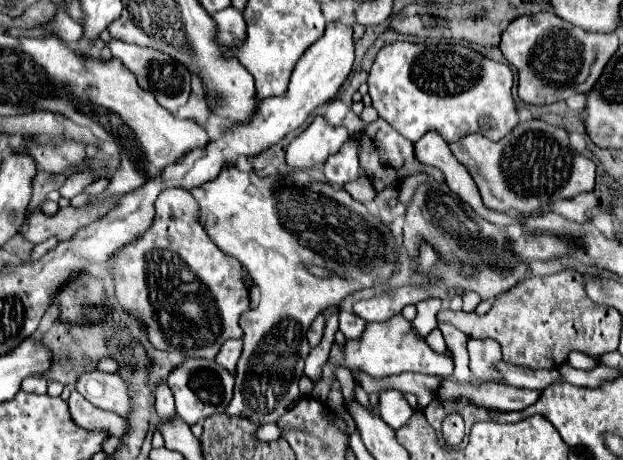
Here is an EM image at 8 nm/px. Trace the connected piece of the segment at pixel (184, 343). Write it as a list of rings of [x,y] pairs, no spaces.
[[[165,189],[155,201],[151,227],[109,259],[109,271],[115,281],[115,297],[119,305],[143,323],[145,337],[155,349],[173,351],[183,357],[215,359],[227,339],[243,337],[239,317],[249,309],[249,291],[243,283],[241,263],[231,255],[225,255],[207,237],[205,229],[197,221],[197,213],[197,203],[189,192]]]

